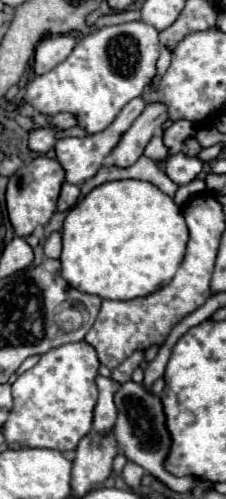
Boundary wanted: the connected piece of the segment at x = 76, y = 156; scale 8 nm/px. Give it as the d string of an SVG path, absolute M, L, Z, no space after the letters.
M134 98L134 100L130 100L120 110L120 114L116 116L116 120L106 130L102 130L98 134L88 134L88 136L82 136L82 138L62 138L62 140L58 140L56 142L56 158L58 158L58 162L62 162L62 166L66 170L66 182L70 182L70 184L82 184L82 182L90 180L102 168L104 158L114 150L114 146L120 142L122 134L142 114L144 106L146 104L142 102L142 98Z

